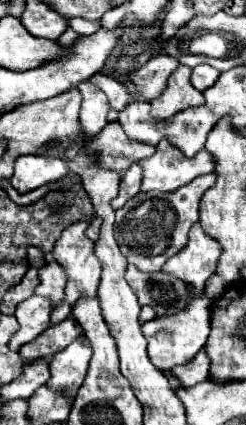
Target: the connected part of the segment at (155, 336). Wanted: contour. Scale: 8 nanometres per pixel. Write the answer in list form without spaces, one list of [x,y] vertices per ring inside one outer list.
[[[189,289],[189,293],[193,295],[193,299],[187,305],[187,309],[179,311],[177,315],[167,315],[167,317],[161,317],[161,319],[147,321],[141,327],[141,331],[143,331],[145,339],[147,339],[149,359],[161,371],[173,369],[173,367],[177,367],[181,363],[189,363],[189,359],[193,359],[197,355],[197,351],[203,349],[203,345],[205,345],[205,341],[209,337],[209,331],[211,331],[211,317],[209,317],[211,299],[205,293],[197,295],[193,289]]]

